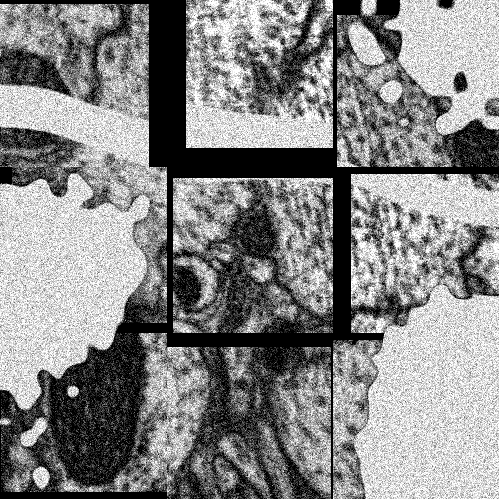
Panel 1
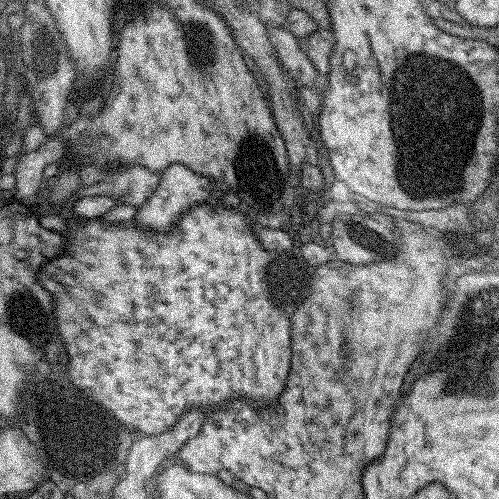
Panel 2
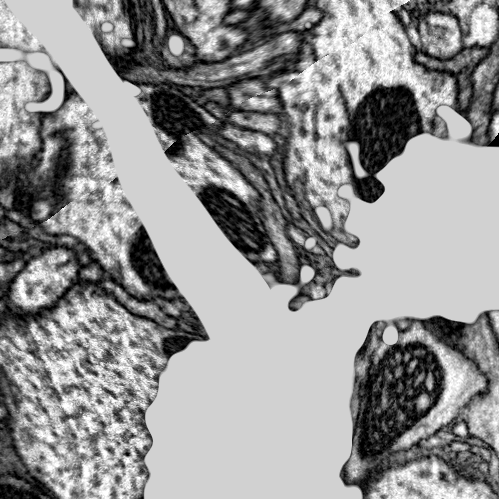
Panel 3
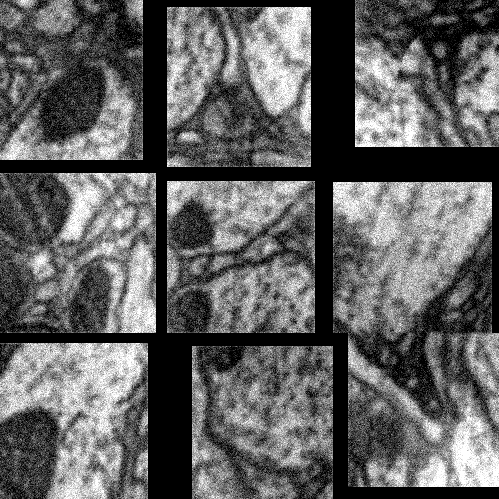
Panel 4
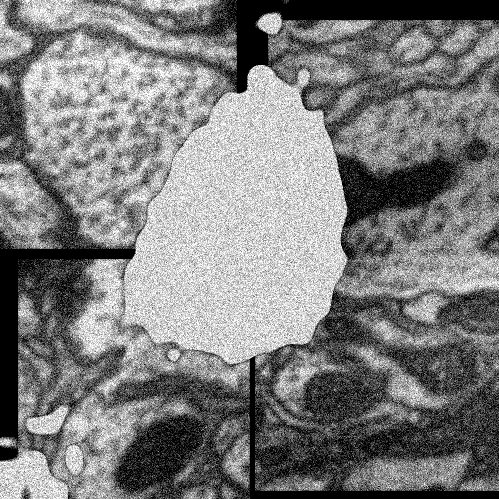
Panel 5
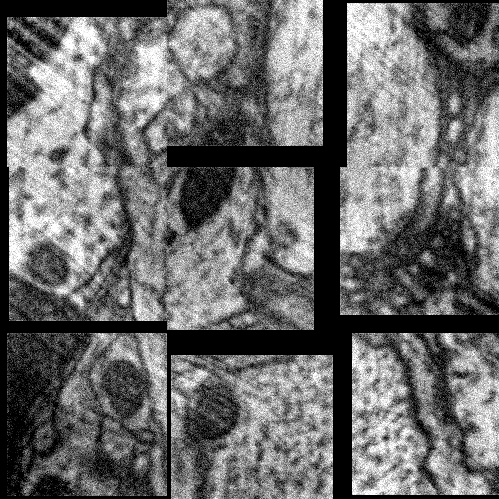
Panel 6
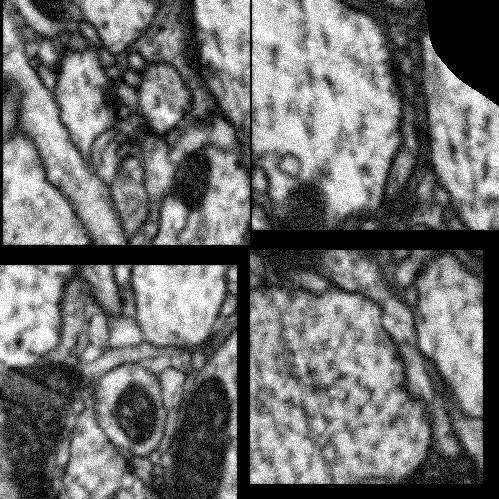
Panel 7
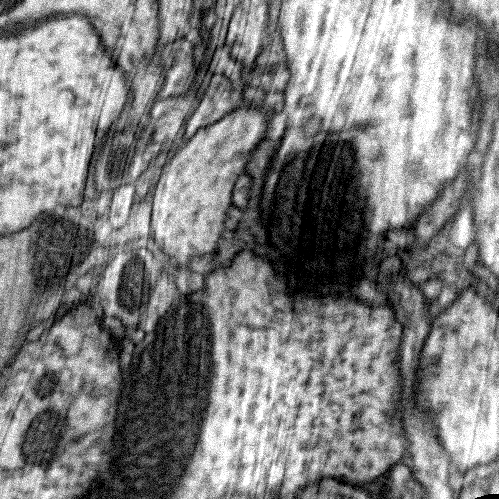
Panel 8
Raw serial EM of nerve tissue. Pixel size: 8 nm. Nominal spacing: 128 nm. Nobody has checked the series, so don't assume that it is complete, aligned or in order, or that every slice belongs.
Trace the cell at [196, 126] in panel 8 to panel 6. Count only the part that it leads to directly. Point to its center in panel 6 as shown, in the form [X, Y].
[179, 111]

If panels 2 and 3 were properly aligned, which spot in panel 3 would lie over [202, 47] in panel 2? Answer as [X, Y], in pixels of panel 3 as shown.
[170, 105]

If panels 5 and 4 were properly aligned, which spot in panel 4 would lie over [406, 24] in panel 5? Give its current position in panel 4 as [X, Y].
[4, 120]

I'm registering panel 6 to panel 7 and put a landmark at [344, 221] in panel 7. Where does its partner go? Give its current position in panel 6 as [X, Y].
[354, 279]

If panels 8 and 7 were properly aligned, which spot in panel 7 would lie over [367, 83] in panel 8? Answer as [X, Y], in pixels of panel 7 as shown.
[306, 106]

